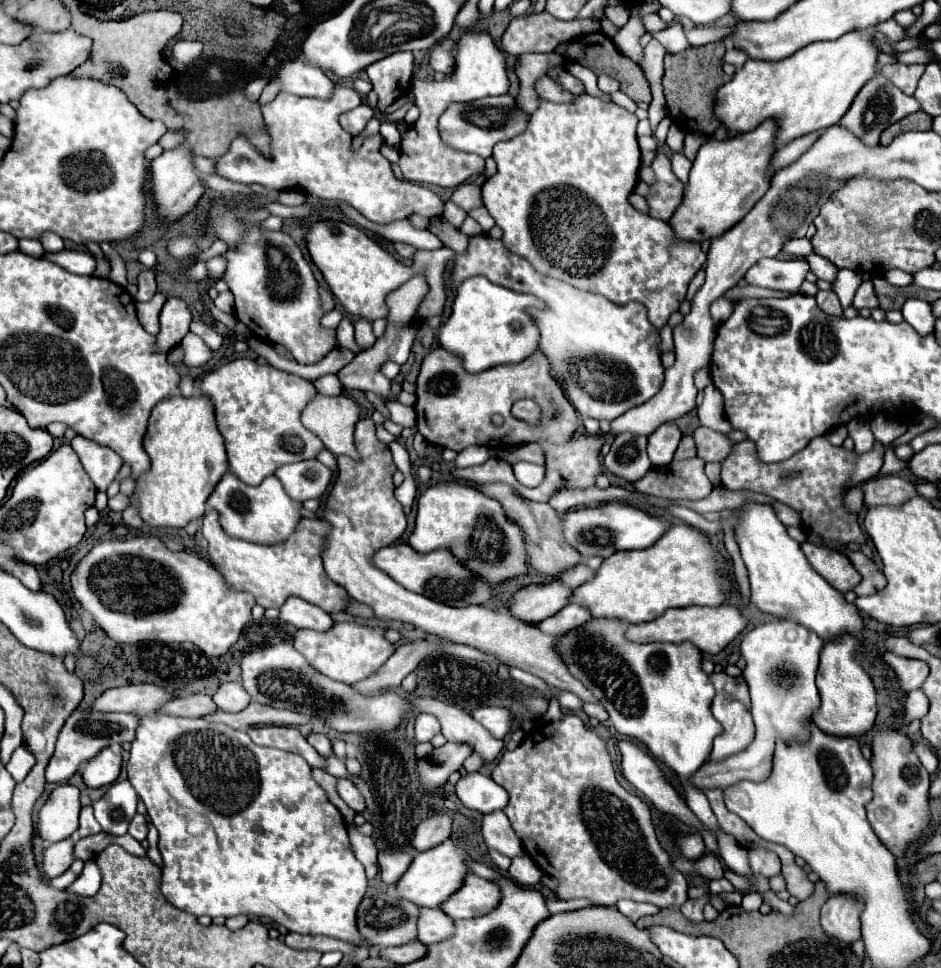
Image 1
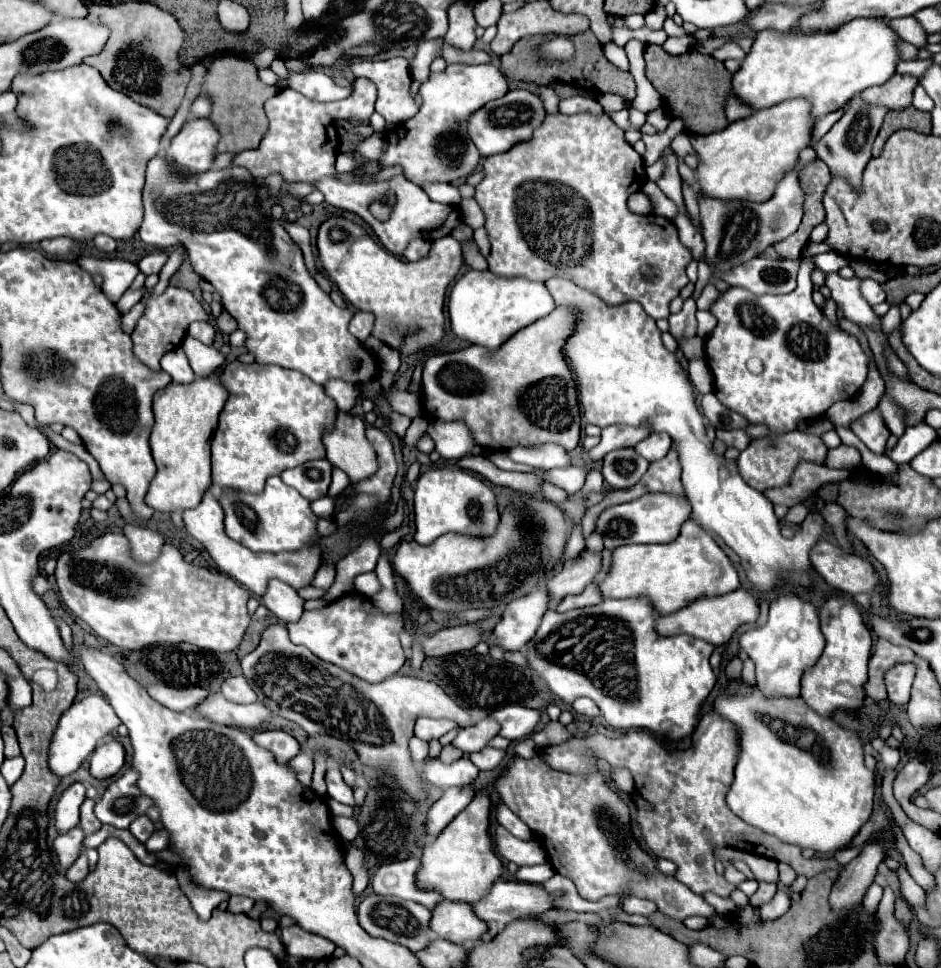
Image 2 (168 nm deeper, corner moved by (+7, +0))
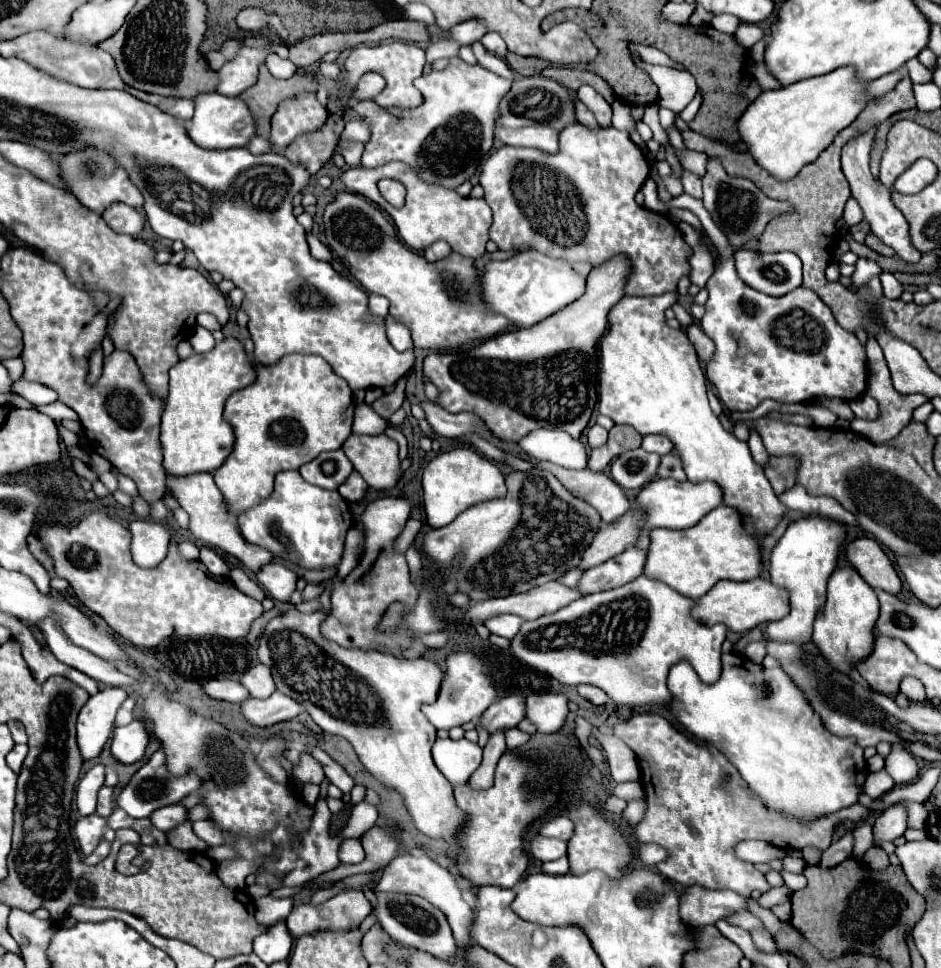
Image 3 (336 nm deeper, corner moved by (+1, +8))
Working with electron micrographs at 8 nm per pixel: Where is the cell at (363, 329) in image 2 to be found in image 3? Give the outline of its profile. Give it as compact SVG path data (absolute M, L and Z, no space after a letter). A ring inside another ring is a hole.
M369 294L369 308L375 316L387 316L389 312L389 300L385 296L379 296L379 294Z

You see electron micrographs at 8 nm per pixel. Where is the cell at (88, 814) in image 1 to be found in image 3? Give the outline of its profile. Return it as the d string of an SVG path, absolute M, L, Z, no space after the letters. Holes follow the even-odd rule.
M103 786L103 788L99 790L97 814L103 816L103 818L107 818L107 816L113 812L113 792L115 792L115 788L107 788L107 786Z

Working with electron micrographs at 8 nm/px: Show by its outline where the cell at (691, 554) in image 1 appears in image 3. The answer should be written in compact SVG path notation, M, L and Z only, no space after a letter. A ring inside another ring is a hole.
M717 506L699 524L685 530L651 530L645 574L669 584L683 596L697 600L719 580L753 580L761 570L763 554L759 538L745 530L741 514L731 506Z

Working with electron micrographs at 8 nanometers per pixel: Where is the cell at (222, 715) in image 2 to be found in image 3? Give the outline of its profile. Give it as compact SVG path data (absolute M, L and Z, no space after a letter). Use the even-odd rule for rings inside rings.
M275 692L265 700L249 698L241 704L241 710L243 716L255 726L271 726L275 722L293 720L303 712L301 704L297 704L291 696L281 696L281 692Z

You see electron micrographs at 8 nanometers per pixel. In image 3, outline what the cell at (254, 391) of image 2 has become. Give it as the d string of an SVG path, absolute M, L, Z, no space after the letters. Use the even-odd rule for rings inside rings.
M289 354L281 364L263 366L257 364L257 382L233 392L225 402L225 420L233 426L237 442L229 458L213 472L215 484L219 486L223 500L231 514L239 516L249 508L267 500L273 492L275 474L283 470L299 470L301 464L311 462L325 450L337 450L351 436L353 424L353 390L341 380L333 368L321 356Z

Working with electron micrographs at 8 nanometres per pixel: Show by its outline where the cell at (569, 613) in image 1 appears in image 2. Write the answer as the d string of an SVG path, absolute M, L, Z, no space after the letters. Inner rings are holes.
M591 582L591 584L589 584L581 594L567 596L567 598L557 606L557 610L559 610L559 612L569 612L569 610L575 610L575 608L595 606L595 604L599 604L599 602L603 602L603 596L601 596L597 584Z

